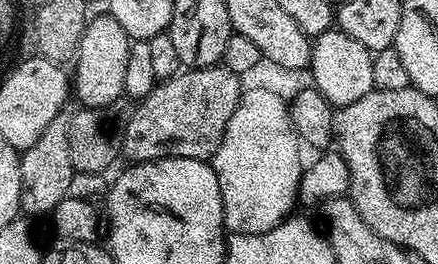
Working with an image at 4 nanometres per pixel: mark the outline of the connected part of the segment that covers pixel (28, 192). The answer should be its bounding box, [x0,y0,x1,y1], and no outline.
[19,109,74,217]

